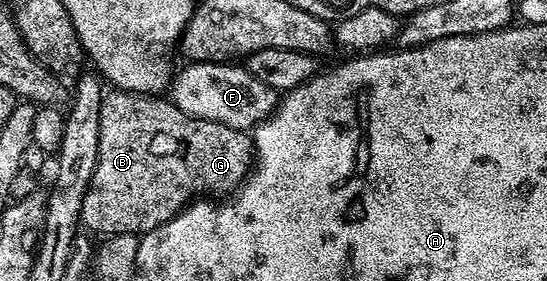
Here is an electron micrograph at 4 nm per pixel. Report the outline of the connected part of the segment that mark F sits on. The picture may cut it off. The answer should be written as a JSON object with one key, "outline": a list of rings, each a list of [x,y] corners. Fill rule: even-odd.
{"outline":[[[216,60],[213,62],[188,63],[184,67],[180,73],[179,71],[176,73],[172,81],[171,93],[173,92],[173,94],[171,94],[171,100],[187,115],[216,121],[225,124],[227,127],[247,132],[267,118],[277,105],[277,92],[257,80],[244,65]]]}

